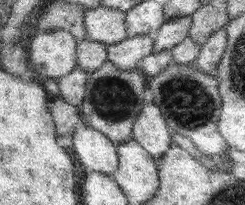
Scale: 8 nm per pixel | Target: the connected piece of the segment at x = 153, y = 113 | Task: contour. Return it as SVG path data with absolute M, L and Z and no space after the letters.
M152 102L145 105L141 117L134 126L134 138L146 148L157 161L161 160L174 145L174 135L163 109Z

